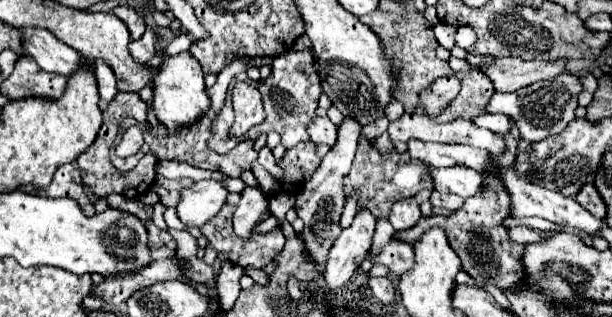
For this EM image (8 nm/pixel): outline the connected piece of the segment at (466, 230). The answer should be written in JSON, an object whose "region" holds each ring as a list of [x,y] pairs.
{"region":[[[486,174],[486,190],[478,196],[472,196],[464,202],[464,206],[450,214],[450,216],[432,216],[422,218],[414,228],[396,232],[392,240],[406,240],[406,244],[414,246],[416,240],[428,232],[430,228],[438,226],[446,232],[450,246],[458,252],[462,260],[462,268],[476,280],[488,280],[490,284],[496,284],[498,288],[516,288],[516,284],[524,278],[520,256],[524,250],[524,244],[514,244],[508,238],[508,228],[502,226],[502,220],[510,216],[510,198],[504,192],[504,186],[496,174]]]}

